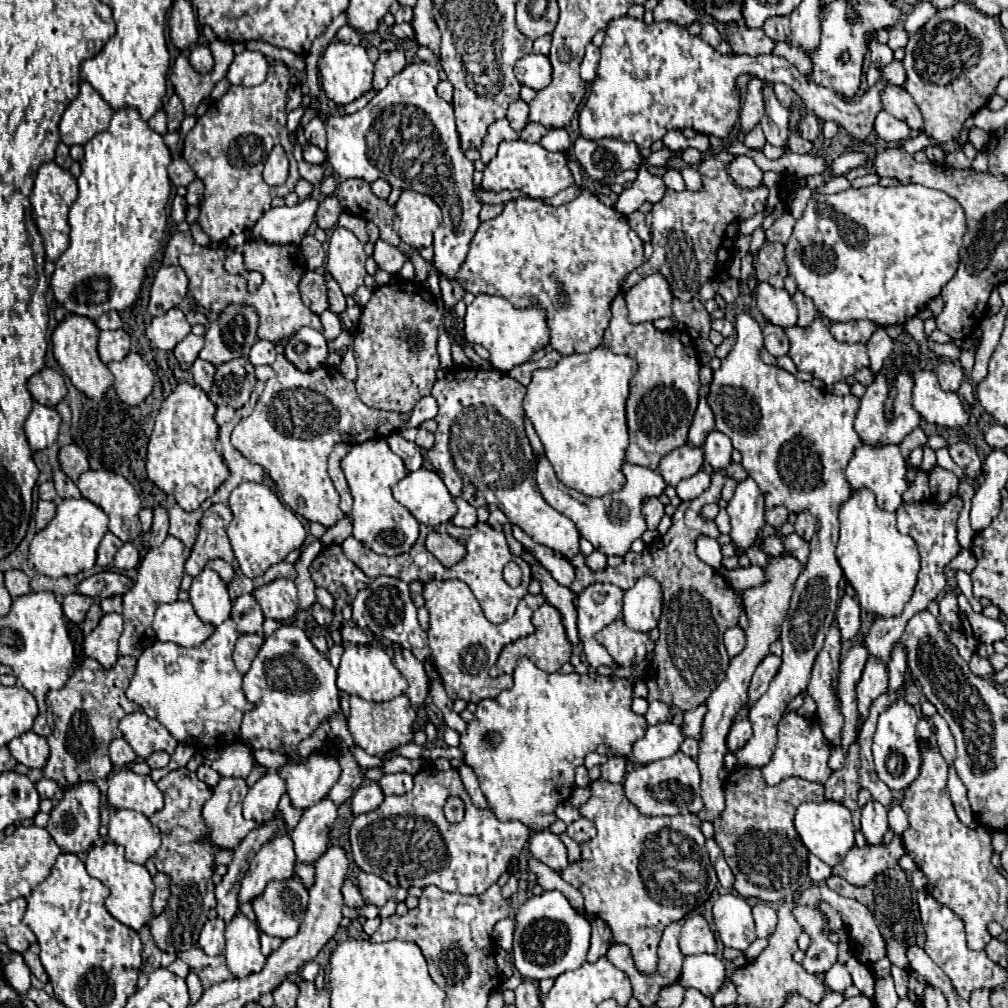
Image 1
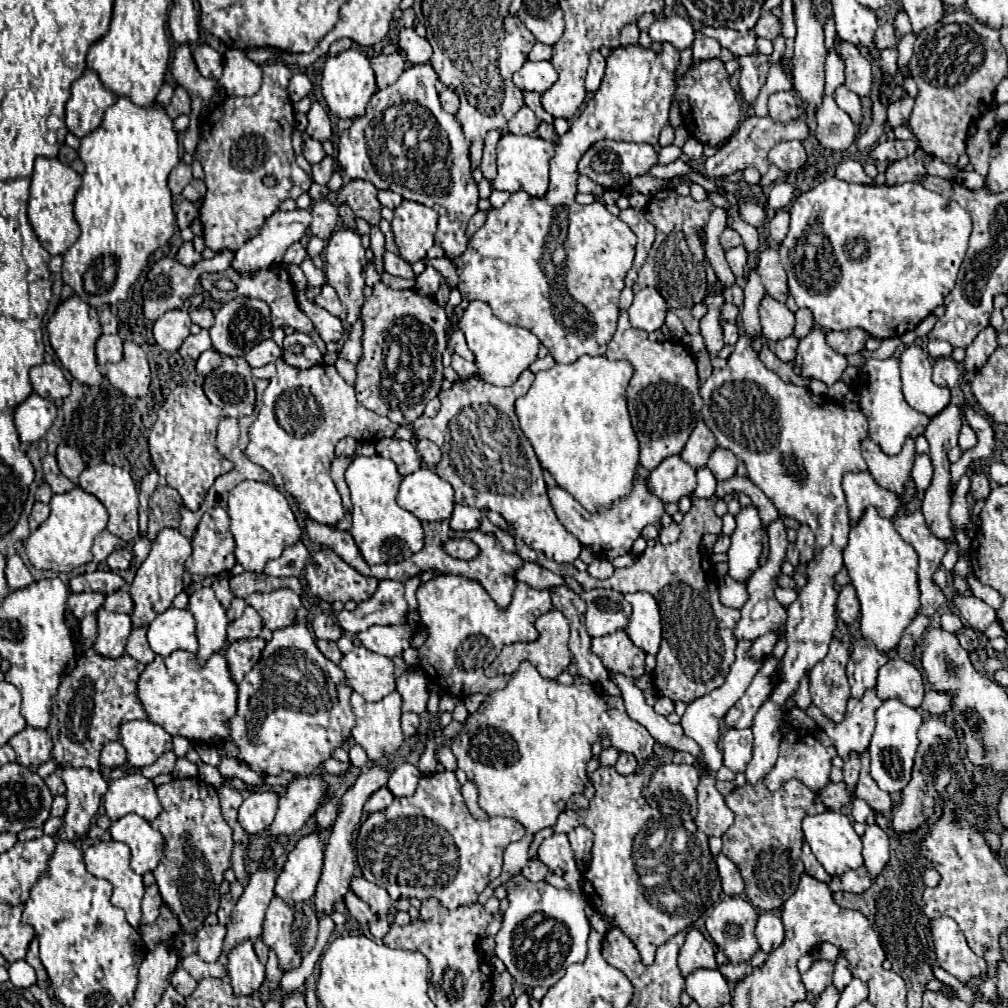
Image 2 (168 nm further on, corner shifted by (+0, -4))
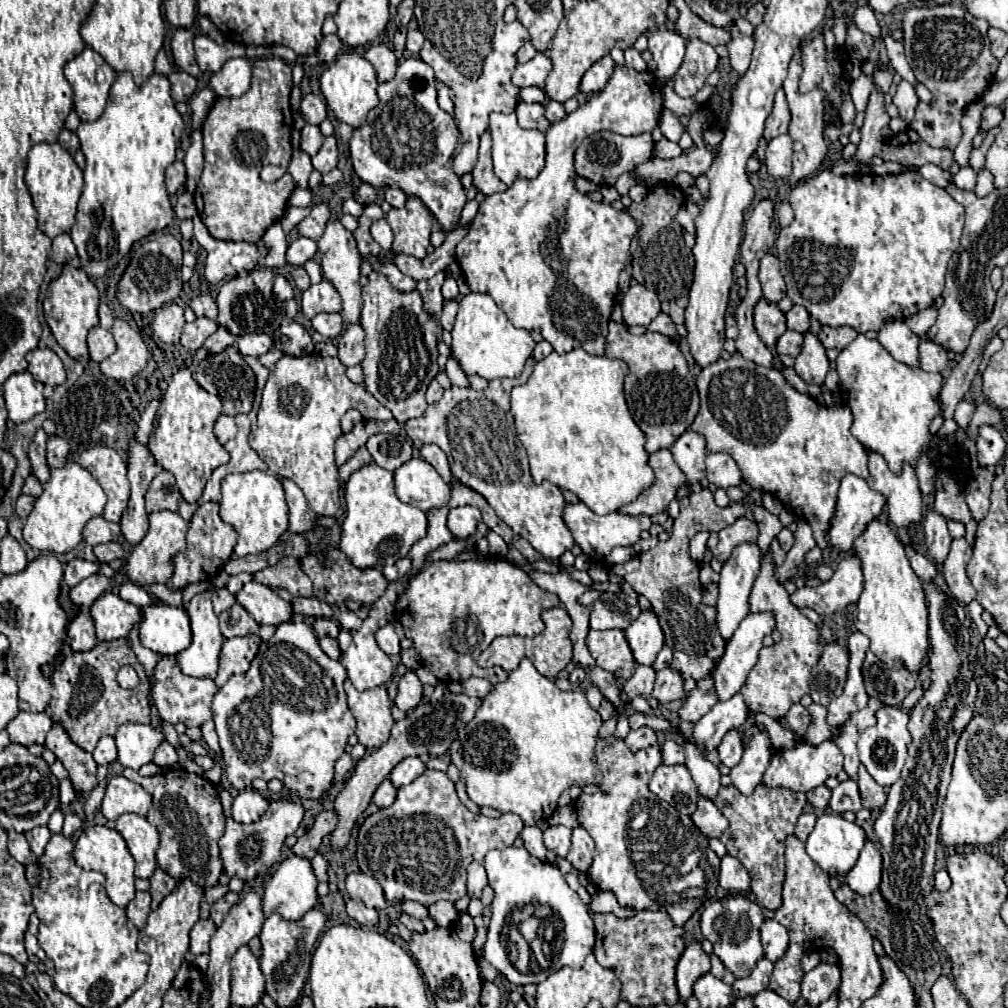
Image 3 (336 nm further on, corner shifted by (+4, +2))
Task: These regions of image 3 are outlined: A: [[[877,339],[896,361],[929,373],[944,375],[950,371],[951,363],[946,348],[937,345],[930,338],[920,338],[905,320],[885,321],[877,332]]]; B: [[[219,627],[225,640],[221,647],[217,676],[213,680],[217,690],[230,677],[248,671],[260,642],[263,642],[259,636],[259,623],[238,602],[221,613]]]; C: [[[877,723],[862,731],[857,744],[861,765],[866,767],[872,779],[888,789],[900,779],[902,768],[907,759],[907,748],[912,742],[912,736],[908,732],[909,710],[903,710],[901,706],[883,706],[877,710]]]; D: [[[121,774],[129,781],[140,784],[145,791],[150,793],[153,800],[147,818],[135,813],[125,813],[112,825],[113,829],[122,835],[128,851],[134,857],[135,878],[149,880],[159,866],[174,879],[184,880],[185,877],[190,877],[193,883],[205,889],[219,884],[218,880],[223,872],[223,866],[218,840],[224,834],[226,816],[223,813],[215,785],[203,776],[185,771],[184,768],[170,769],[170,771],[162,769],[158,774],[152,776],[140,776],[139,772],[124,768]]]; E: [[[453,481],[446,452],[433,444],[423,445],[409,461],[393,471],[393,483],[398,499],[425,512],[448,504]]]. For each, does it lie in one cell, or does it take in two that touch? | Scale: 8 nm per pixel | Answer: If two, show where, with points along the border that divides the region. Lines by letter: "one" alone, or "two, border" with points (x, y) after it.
A: two, border (921, 338), (917, 345), (919, 366)
B: two, border (258, 634), (241, 636), (225, 639)
C: one
D: two, border (147, 818), (158, 833), (158, 845), (155, 850), (157, 865)
E: two, border (416, 454), (420, 455), (450, 484)

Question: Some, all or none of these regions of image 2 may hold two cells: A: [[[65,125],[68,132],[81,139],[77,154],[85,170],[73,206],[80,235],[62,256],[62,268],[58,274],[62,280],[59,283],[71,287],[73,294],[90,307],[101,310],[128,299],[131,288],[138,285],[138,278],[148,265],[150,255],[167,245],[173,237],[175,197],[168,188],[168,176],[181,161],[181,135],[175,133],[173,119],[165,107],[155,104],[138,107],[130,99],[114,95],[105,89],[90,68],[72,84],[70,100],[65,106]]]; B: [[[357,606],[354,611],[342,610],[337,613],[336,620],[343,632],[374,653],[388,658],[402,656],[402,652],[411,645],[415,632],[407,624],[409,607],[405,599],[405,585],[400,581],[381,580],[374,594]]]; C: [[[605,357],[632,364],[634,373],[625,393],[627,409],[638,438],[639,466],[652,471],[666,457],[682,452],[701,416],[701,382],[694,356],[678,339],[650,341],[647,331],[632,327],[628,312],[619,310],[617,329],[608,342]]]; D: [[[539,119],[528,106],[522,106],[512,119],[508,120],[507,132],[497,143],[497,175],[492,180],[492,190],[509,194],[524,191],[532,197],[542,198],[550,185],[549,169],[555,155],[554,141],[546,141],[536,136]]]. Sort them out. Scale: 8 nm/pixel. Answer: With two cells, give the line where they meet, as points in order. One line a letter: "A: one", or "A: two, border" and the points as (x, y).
A: two, border (117, 96), (115, 101), (103, 113), (95, 129), (81, 140)
B: two, border (406, 624), (373, 624), (352, 635)
C: one
D: two, border (507, 132), (521, 134), (534, 134)

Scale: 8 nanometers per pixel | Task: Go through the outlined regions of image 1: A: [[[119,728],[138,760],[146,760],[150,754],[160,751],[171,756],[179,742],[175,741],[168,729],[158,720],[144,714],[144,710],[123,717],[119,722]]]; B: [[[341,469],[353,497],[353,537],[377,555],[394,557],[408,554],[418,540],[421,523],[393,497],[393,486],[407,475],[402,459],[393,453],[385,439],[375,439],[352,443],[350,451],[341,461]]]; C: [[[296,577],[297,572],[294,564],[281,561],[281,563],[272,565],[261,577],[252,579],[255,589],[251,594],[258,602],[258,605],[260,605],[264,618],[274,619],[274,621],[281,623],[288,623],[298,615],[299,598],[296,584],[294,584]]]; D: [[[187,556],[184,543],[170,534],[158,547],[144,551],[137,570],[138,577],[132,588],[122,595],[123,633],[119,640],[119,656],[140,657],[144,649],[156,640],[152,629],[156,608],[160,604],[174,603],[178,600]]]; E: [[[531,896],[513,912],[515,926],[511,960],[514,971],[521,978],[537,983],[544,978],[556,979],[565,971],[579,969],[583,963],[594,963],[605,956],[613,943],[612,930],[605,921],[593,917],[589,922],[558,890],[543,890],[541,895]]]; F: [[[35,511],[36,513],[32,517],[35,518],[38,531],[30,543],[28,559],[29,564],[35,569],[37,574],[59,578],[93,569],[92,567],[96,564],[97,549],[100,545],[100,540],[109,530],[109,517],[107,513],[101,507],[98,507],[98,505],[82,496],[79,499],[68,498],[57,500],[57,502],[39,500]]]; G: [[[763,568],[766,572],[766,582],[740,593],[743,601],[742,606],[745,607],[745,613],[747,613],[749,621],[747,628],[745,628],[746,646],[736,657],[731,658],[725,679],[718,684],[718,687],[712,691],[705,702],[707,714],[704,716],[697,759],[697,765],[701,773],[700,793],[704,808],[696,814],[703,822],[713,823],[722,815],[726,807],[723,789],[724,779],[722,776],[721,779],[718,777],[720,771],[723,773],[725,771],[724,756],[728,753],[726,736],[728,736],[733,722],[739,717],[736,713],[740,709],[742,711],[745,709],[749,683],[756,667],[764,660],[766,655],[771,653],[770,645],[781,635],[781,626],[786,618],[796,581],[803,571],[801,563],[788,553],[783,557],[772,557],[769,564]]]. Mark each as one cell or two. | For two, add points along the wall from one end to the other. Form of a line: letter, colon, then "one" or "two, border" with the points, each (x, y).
A: one
B: one
C: two, border (293, 580), (285, 577), (276, 578), (255, 588)
D: one
E: two, border (590, 922), (590, 941), (586, 954), (587, 961)
F: two, border (56, 502), (54, 516), (38, 530)
G: one

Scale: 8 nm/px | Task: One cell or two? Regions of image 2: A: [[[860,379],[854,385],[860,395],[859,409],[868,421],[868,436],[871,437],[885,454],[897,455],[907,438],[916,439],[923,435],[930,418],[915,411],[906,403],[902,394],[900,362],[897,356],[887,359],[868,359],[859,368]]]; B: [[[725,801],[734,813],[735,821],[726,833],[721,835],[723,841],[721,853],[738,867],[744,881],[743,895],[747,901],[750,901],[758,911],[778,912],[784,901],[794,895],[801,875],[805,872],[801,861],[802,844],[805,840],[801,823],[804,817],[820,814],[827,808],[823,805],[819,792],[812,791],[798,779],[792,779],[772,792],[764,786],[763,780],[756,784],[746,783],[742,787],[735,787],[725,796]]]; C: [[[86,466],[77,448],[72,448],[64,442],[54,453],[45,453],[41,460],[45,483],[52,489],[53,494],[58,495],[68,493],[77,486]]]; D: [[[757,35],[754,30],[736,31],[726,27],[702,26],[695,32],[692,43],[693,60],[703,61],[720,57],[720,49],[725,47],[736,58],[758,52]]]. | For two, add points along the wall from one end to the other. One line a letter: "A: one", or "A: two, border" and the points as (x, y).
A: one
B: one
C: two, border (54, 453), (59, 470), (75, 485)
D: two, border (698, 30), (715, 38), (721, 47)

